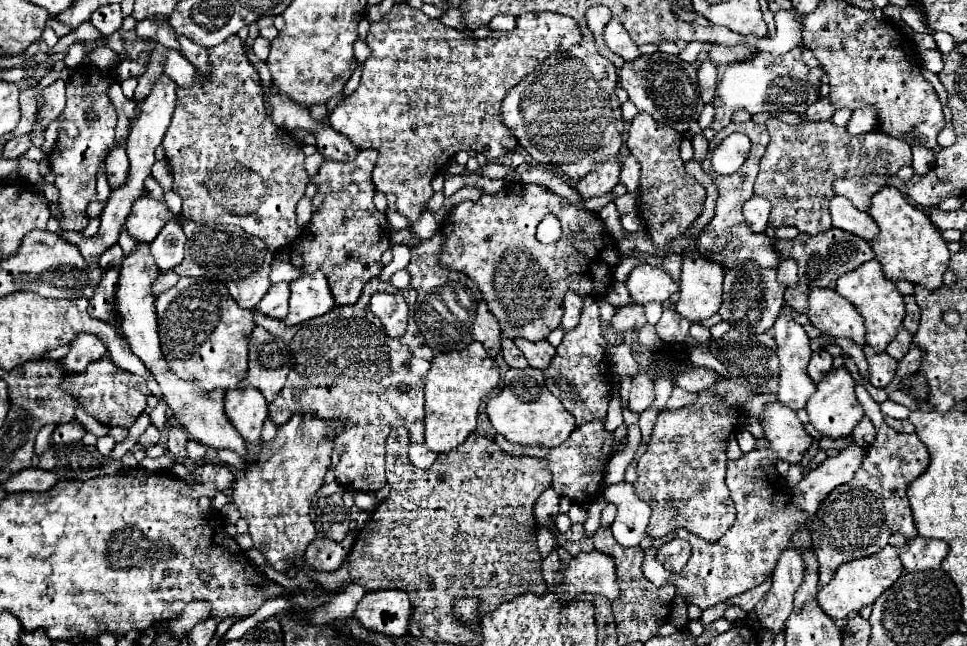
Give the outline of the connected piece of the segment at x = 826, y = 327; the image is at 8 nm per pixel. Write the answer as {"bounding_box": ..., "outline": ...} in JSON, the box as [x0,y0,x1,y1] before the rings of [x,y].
{"bounding_box":[808,289,864,345],"outline":[[[812,289],[808,295],[808,319],[822,333],[848,337],[864,345],[864,319],[858,309],[840,297],[834,289]]]}

